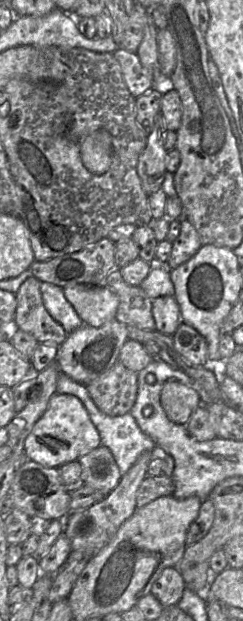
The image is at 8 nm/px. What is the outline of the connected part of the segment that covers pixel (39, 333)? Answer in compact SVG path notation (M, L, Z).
M29 277L17 291L16 328L33 335L39 343L61 345L68 334L44 307L40 283Z

